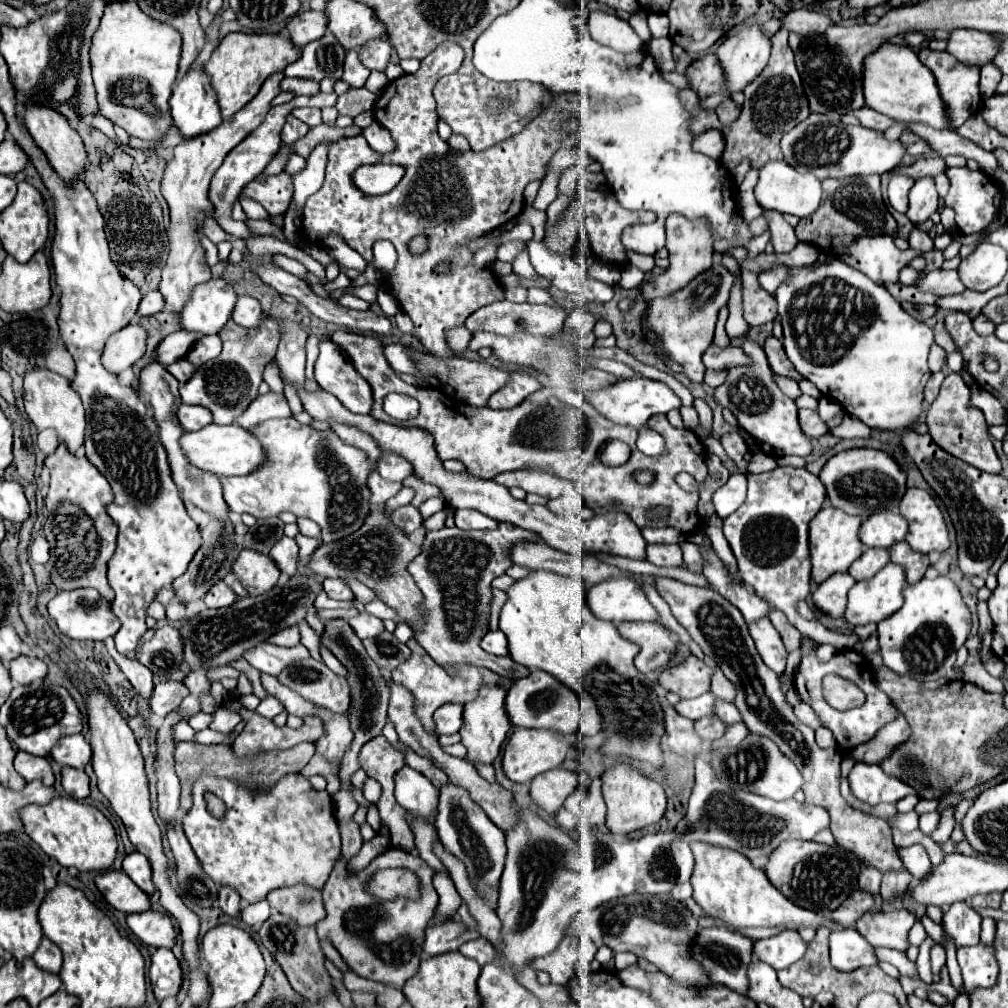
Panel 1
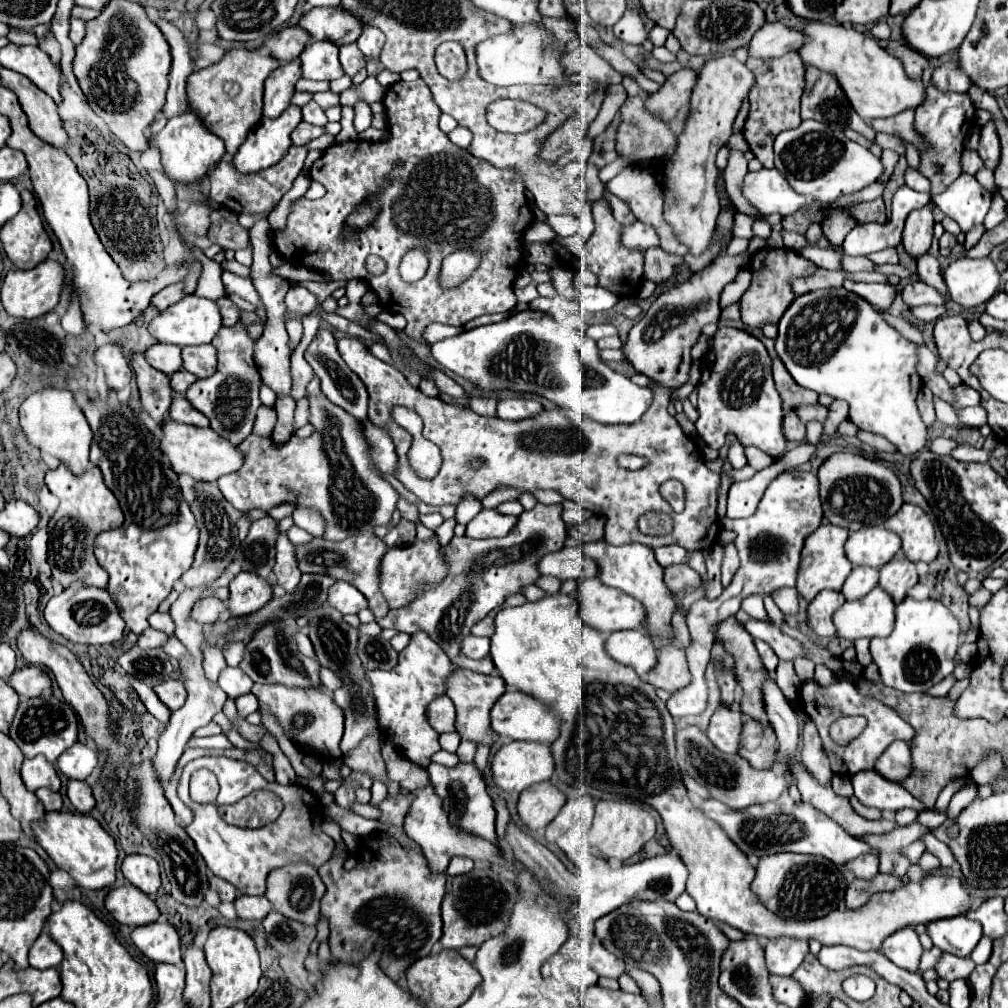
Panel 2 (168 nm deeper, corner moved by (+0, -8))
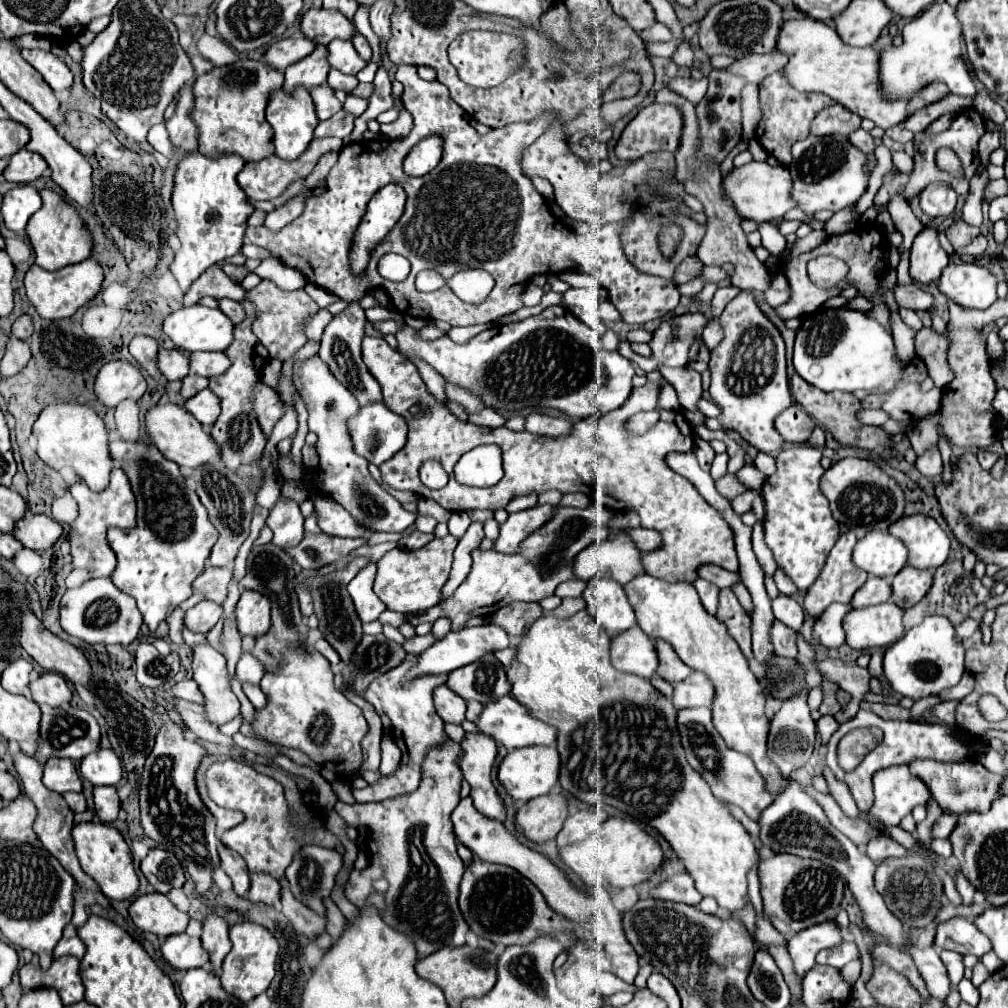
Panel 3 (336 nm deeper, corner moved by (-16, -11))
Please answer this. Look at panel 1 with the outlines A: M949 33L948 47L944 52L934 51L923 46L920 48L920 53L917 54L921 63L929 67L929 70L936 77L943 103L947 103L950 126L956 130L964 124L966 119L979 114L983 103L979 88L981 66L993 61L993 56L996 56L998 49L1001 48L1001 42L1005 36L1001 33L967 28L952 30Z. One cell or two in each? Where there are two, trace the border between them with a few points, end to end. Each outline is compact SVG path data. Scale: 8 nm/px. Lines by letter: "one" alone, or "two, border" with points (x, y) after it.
A: two, border (945, 51), (953, 54), (963, 62), (969, 64), (976, 63), (980, 66)

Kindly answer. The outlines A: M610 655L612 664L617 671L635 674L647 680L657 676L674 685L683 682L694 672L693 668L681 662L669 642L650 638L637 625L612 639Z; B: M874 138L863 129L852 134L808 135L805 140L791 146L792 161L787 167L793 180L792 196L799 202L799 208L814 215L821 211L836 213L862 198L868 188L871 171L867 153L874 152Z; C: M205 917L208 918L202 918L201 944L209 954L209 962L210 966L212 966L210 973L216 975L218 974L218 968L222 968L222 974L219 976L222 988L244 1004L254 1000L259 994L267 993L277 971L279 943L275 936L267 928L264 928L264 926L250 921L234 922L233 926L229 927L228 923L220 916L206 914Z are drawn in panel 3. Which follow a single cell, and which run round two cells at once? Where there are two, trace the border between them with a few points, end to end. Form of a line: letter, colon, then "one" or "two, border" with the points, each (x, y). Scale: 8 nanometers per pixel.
A: two, border (655, 639), (655, 649), (658, 652), (658, 665), (655, 669), (656, 675)
B: two, border (846, 137), (856, 145), (866, 153)
C: two, border (229, 927), (230, 949), (223, 958), (221, 966)

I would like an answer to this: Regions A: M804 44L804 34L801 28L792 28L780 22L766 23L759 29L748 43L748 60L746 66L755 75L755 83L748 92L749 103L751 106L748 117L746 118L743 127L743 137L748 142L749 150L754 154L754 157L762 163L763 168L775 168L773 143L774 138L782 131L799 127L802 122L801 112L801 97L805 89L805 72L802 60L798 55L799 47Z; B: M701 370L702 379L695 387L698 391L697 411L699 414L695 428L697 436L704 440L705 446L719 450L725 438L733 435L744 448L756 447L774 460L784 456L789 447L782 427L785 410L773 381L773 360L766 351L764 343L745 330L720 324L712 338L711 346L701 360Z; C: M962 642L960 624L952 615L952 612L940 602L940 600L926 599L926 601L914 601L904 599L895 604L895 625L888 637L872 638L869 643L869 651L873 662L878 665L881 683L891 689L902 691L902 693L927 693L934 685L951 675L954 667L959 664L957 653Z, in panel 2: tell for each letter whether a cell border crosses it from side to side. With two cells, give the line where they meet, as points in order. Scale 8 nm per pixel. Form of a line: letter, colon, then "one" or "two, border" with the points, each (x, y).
A: two, border (796, 52), (792, 50), (781, 56), (769, 58), (749, 58)
B: one
C: one

